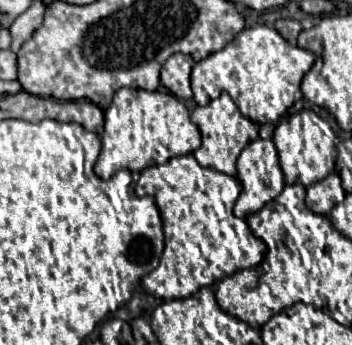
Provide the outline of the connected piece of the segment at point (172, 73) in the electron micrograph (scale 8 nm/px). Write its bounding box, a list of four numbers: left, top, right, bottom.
[161,54,195,98]

